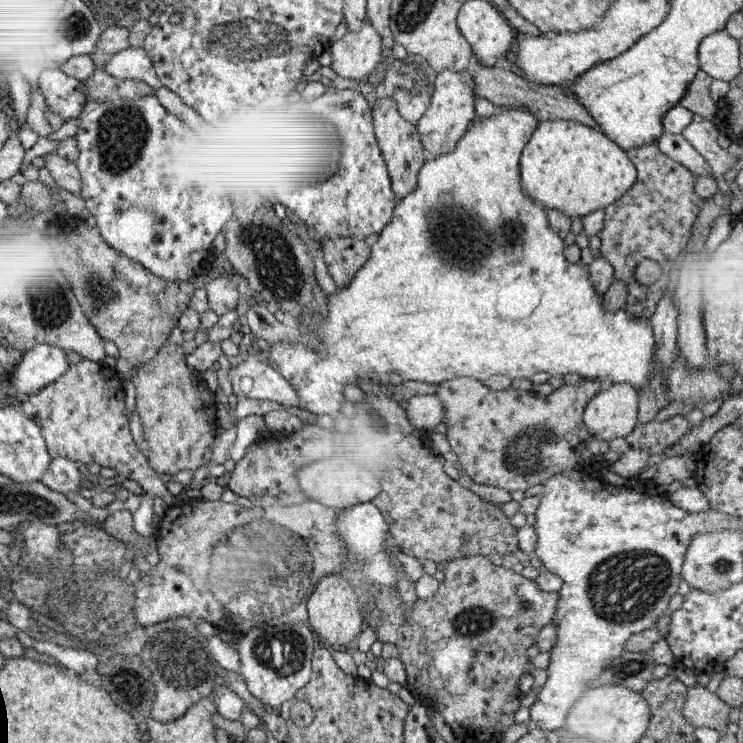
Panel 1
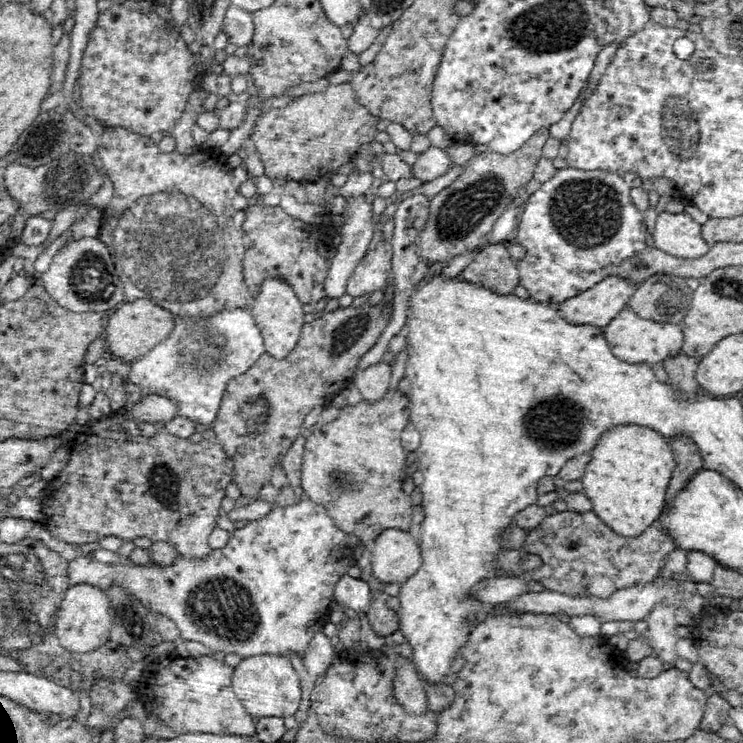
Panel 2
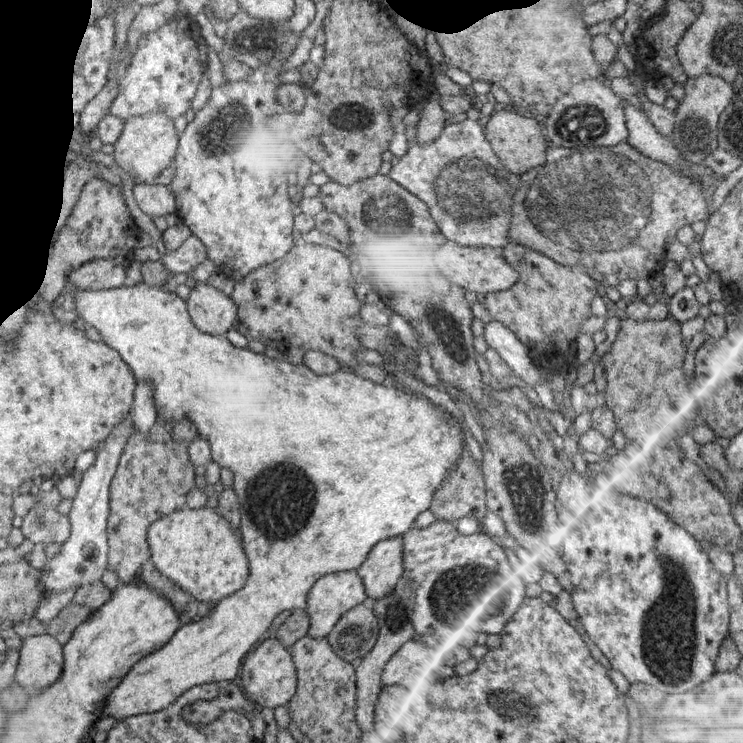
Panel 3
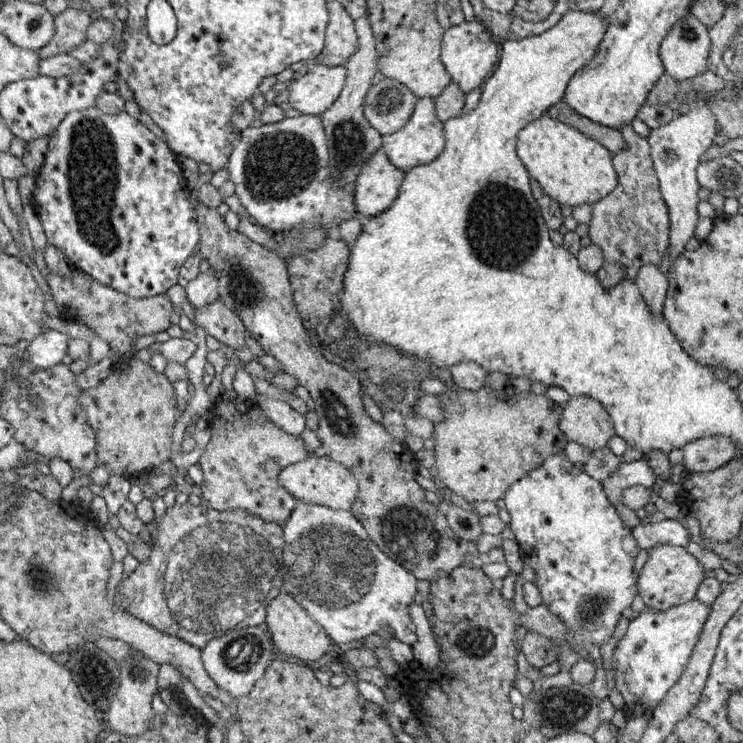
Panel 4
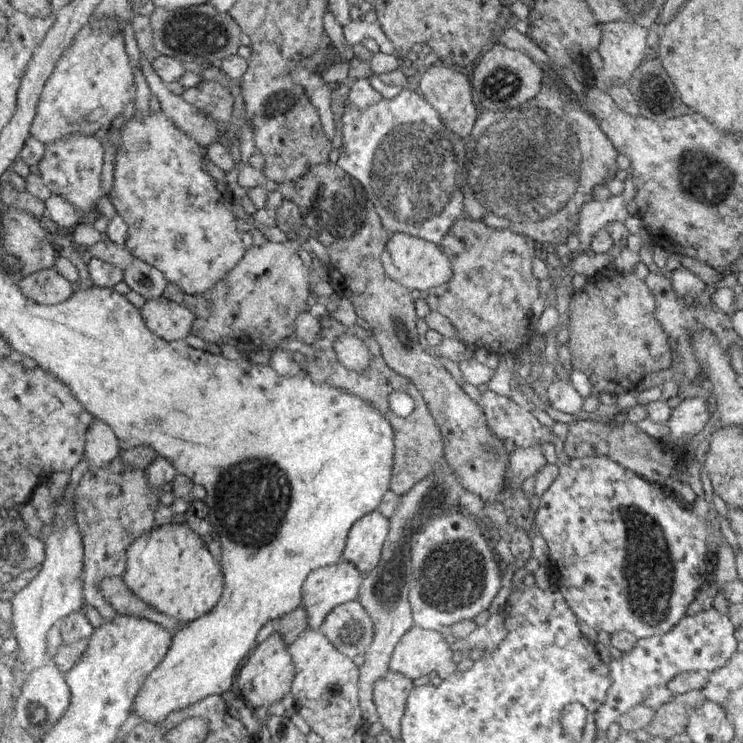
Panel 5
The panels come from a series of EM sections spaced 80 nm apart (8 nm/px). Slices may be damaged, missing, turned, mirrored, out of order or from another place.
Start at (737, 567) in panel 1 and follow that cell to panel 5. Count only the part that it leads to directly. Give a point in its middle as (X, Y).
(71, 168)

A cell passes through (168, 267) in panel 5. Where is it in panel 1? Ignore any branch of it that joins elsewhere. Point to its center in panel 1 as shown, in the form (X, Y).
(619, 543)

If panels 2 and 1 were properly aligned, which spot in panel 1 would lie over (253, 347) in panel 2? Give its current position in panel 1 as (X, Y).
(369, 512)

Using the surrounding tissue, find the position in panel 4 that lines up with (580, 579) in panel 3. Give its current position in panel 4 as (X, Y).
(181, 204)

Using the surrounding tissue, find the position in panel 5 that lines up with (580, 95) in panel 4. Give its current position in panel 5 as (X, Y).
(151, 642)

